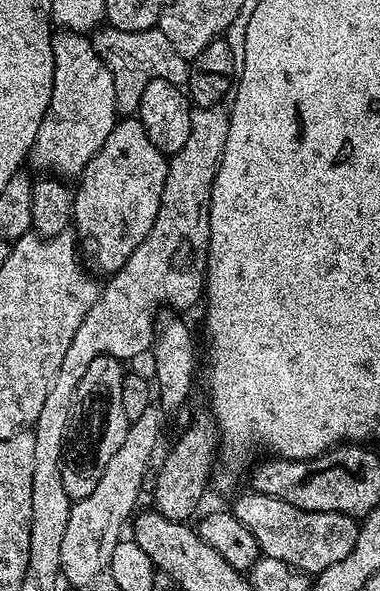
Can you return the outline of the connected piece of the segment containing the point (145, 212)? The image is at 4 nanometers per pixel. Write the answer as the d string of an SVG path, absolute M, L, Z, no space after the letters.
M122 118L114 125L112 134L104 141L104 146L96 150L92 162L77 177L74 193L73 227L78 227L77 235L90 243L90 252L94 255L94 264L105 274L113 274L136 254L136 246L148 238L148 230L152 230L152 222L156 222L156 214L160 210L160 198L164 194L164 182L168 178L170 165L166 153L152 146L152 138L148 138L148 130L137 118Z

